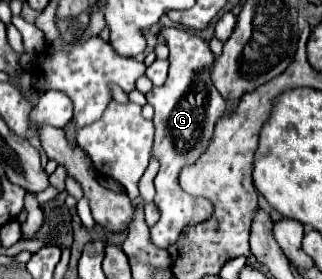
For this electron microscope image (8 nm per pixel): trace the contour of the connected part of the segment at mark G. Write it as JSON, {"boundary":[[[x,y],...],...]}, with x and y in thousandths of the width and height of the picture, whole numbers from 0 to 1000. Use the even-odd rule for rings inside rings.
{"boundary":[[[497,104],[497,125],[509,133],[522,176],[528,176],[528,262],[503,312],[472,312],[453,333],[460,369],[478,384],[478,520],[472,520],[472,563],[497,577],[497,613],[478,642],[484,699],[478,728],[497,756],[497,792],[466,814],[466,864],[484,885],[528,885],[553,864],[553,849],[571,835],[578,814],[615,806],[658,778],[665,735],[646,713],[596,706],[571,692],[553,663],[553,627],[565,599],[602,591],[646,527],[646,505],[658,498],[671,434],[702,398],[702,362],[677,333],[677,319],[658,305],[652,247],[665,197],[640,147],[627,147],[615,125],[596,125],[571,104]]]}

